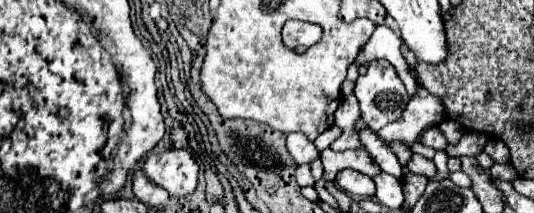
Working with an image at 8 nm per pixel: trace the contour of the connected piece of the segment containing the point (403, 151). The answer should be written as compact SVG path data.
M394 140L394 142L386 142L386 146L396 154L396 158L398 158L398 162L400 162L402 168L404 168L404 166L408 164L408 160L412 158L412 150L410 150L410 146L408 146L406 142Z

